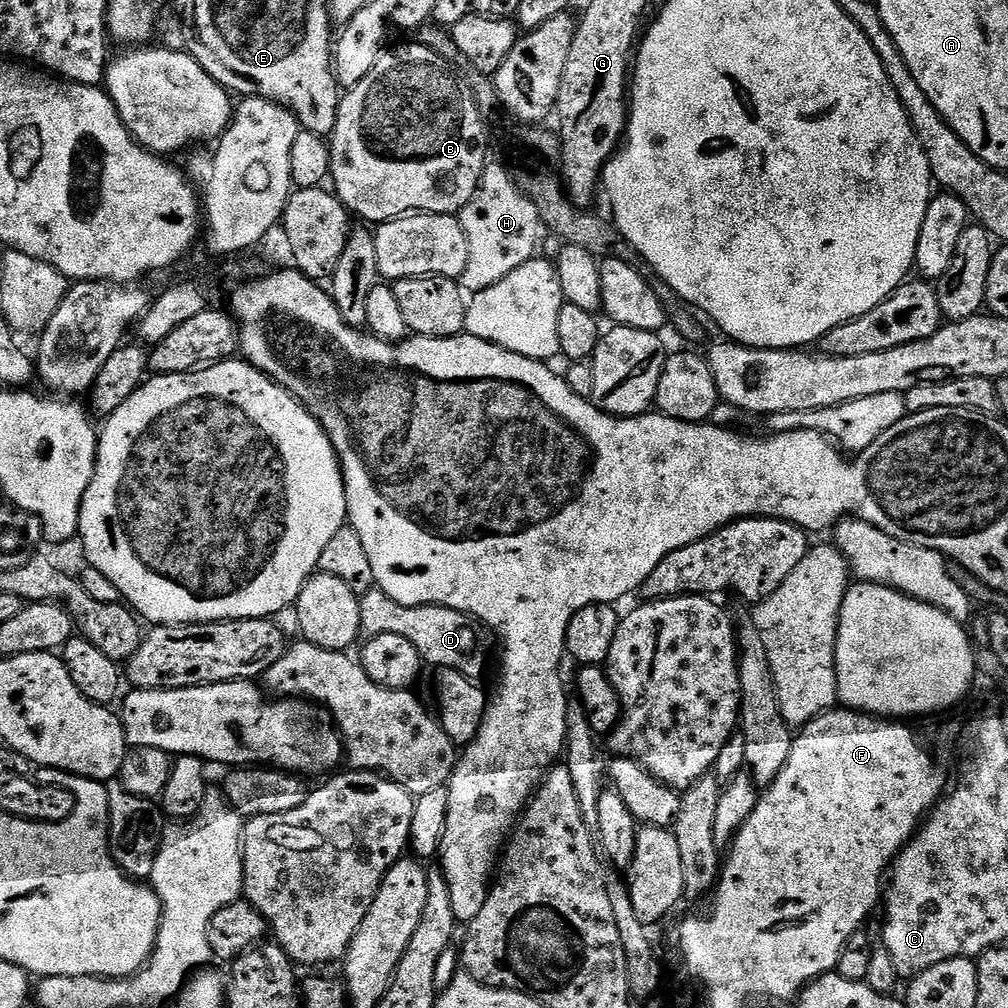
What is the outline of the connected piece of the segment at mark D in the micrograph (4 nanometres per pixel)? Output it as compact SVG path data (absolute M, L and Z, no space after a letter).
M375 586L360 597L360 630L368 638L398 634L414 645L425 665L433 664L436 670L458 670L466 678L477 682L483 681L484 667L492 652L492 640L494 644L492 629L477 623L464 612L437 604L419 604L413 608L402 606L402 602L394 602L394 598Z

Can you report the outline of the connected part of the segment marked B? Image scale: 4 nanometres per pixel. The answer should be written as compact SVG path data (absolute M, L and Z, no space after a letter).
M413 42L409 48L404 48L400 52L404 60L397 64L381 63L362 82L358 82L353 88L347 89L343 93L336 126L330 137L330 147L332 149L332 171L330 173L331 183L336 183L334 187L335 195L340 197L344 207L349 213L361 216L361 221L372 226L379 226L386 220L395 220L397 216L407 216L409 214L435 214L447 216L449 214L459 214L464 207L474 199L480 179L483 178L484 167L489 163L488 157L488 132L484 129L484 116L480 113L480 108L476 105L476 96L463 84L452 65L437 54L425 48L419 42Z

